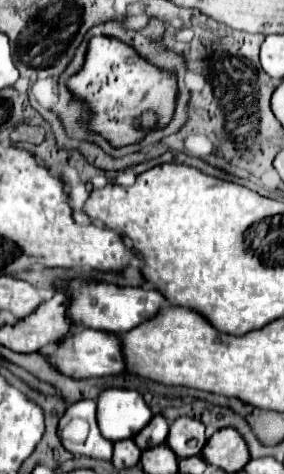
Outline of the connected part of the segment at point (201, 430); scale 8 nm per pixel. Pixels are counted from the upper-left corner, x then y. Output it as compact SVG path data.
M180 417L170 425L168 433L168 447L180 457L194 457L202 453L202 447L206 445L206 427L200 419L192 417Z

